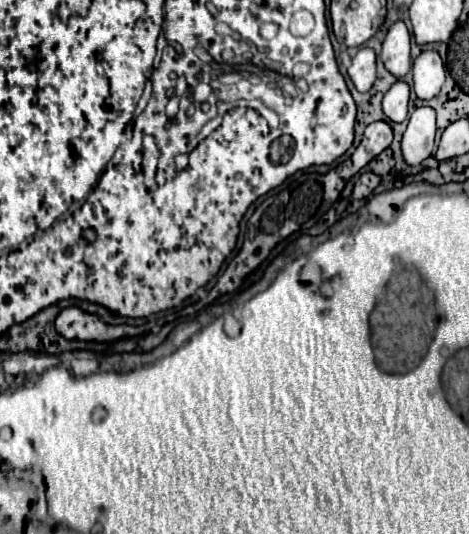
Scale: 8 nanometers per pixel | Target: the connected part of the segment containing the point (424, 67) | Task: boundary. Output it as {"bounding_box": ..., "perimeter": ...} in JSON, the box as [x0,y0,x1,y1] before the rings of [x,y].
{"bounding_box":[413,50,445,100],"perimeter":[[[425,50],[413,62],[413,90],[419,100],[431,100],[445,82],[445,66],[435,50]]]}

